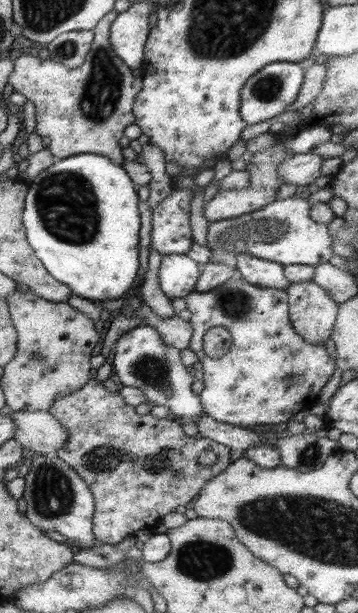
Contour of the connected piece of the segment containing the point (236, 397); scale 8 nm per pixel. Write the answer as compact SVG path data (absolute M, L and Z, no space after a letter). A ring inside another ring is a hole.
M240 278L228 279L210 291L194 290L184 298L186 310L191 312L188 322L192 326L192 336L188 348L198 358L197 362L201 365L198 376L204 383L204 389L197 395L202 414L223 424L248 429L248 426L288 423L297 412L310 409L317 404L319 392L331 378L335 363L324 345L314 346L294 332L287 315L287 296L284 290L260 288ZM212 327L226 328L232 336L228 352L216 360L207 357L202 350L204 333Z

